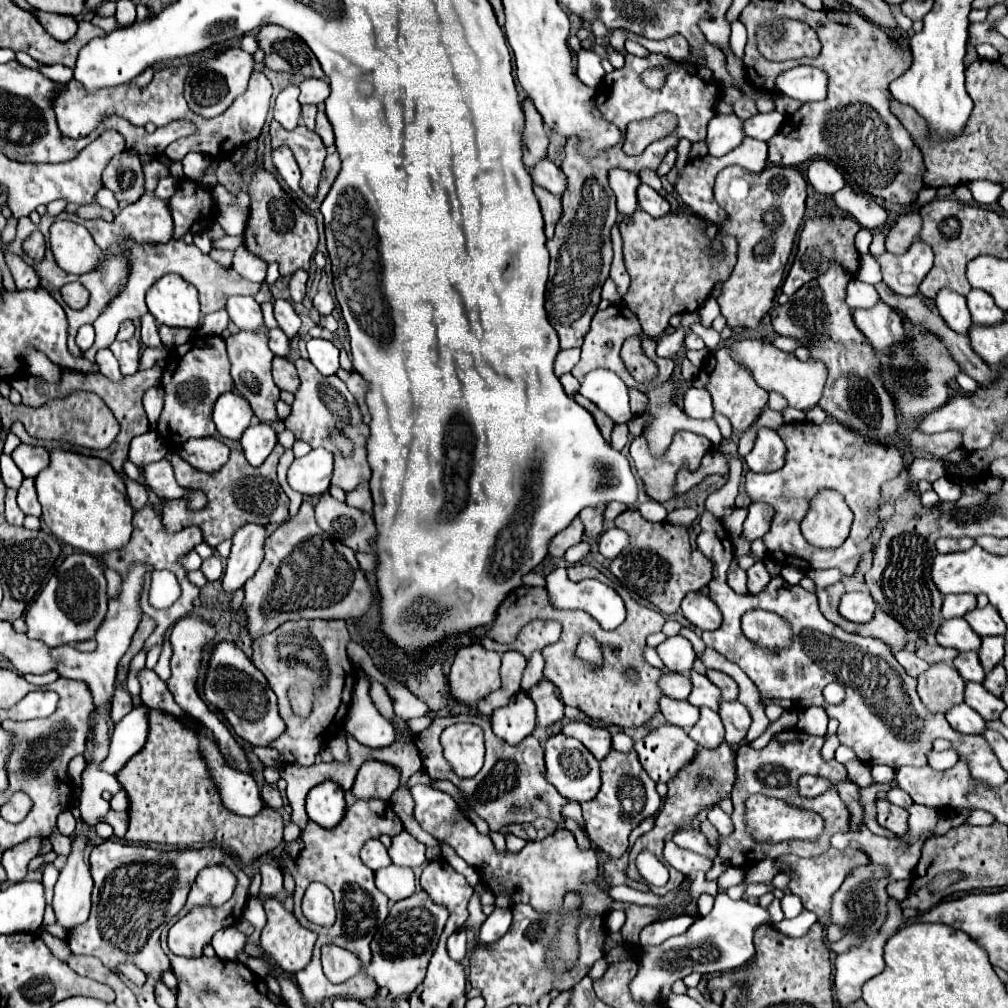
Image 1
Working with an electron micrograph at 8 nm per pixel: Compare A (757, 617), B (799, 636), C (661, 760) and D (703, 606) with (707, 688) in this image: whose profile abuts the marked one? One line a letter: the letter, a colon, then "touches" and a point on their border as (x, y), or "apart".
A: apart
B: apart
C: apart
D: apart

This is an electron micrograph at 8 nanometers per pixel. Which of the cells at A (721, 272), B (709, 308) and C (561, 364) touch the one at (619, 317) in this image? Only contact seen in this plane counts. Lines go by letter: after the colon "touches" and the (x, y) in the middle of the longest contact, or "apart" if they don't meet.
A: touches (638, 321)
B: apart
C: touches (578, 361)

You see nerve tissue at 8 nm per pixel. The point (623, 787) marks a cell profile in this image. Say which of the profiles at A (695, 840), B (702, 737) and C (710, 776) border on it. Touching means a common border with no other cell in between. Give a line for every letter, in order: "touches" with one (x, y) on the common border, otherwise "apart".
A: apart
B: apart
C: touches (659, 808)

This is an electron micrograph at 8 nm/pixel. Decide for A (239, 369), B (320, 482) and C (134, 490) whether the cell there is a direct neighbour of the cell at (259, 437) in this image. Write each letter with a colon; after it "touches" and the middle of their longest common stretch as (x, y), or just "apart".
A: touches (263, 421)
B: apart
C: apart

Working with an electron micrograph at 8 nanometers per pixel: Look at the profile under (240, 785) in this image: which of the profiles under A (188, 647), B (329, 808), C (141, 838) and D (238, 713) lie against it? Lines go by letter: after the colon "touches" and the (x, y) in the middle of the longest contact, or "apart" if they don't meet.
A: touches (244, 771)
B: apart
C: touches (217, 786)
D: apart

